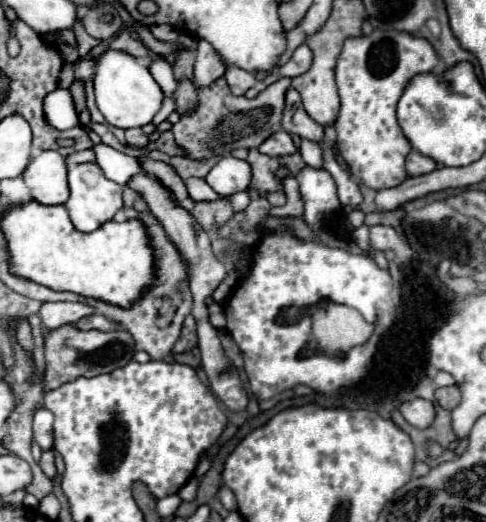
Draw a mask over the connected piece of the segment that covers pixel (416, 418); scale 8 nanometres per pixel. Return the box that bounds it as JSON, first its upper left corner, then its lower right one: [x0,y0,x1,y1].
[398,399,434,429]

